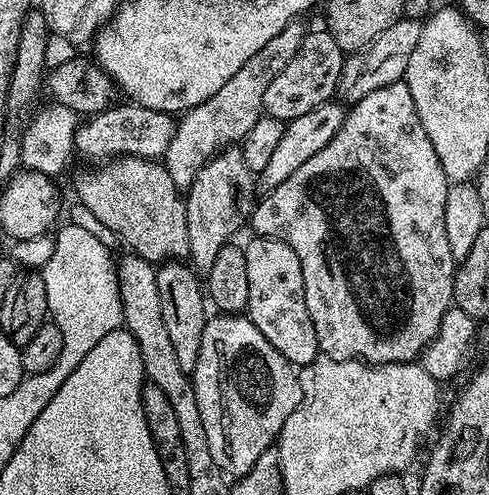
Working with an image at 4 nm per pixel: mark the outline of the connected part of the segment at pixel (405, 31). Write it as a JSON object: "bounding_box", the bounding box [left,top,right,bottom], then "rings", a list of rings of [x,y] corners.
{"bounding_box":[337,19,422,103],"rings":[[[399,19],[396,23],[392,23],[392,27],[380,31],[380,35],[372,39],[372,43],[351,52],[342,63],[342,70],[338,76],[337,96],[343,102],[353,103],[372,91],[380,91],[380,87],[388,87],[403,80],[408,59],[412,59],[412,51],[416,51],[416,43],[420,43],[421,30],[422,21]]]}

